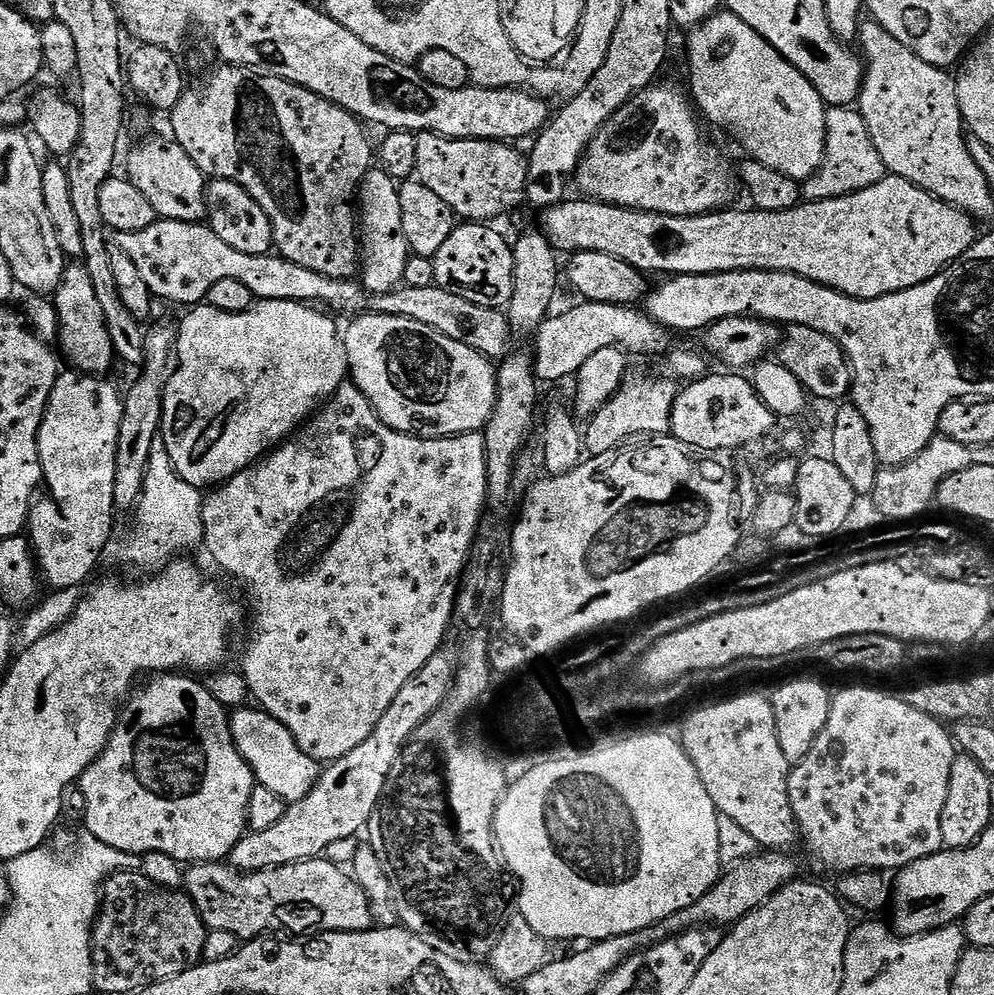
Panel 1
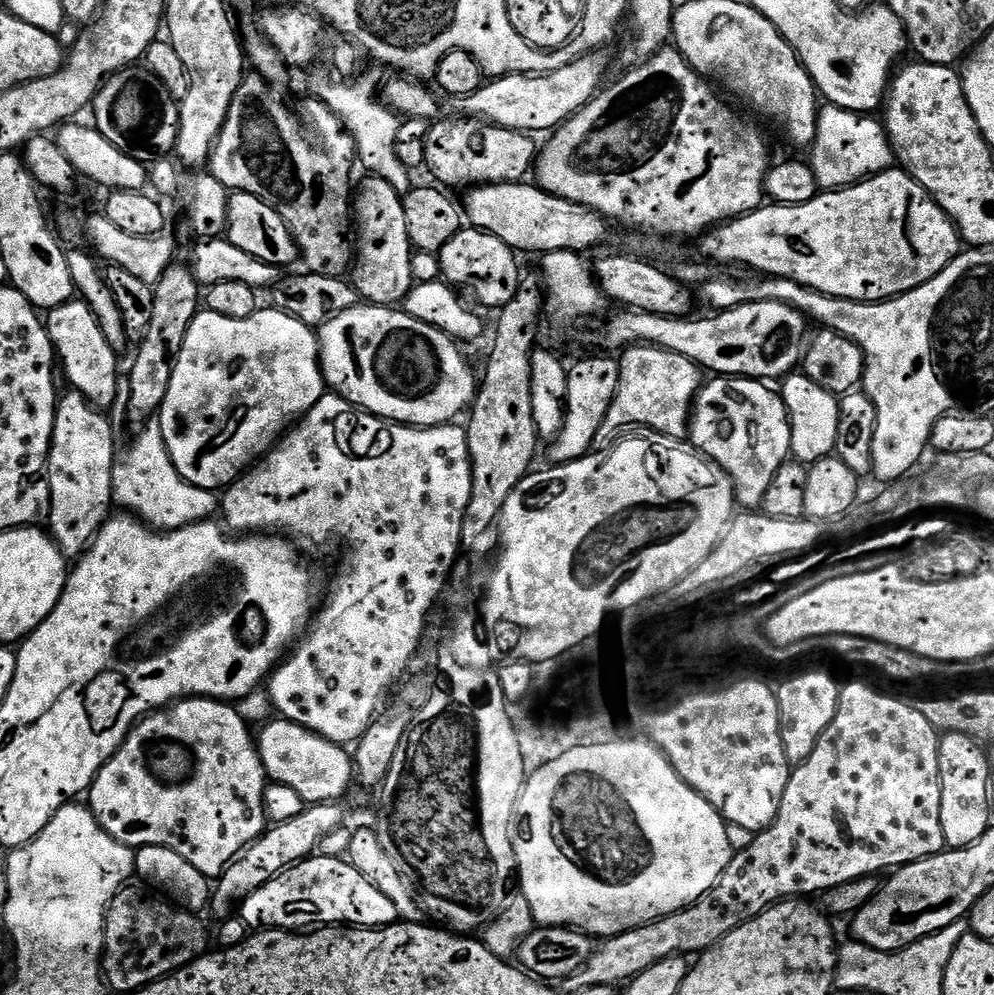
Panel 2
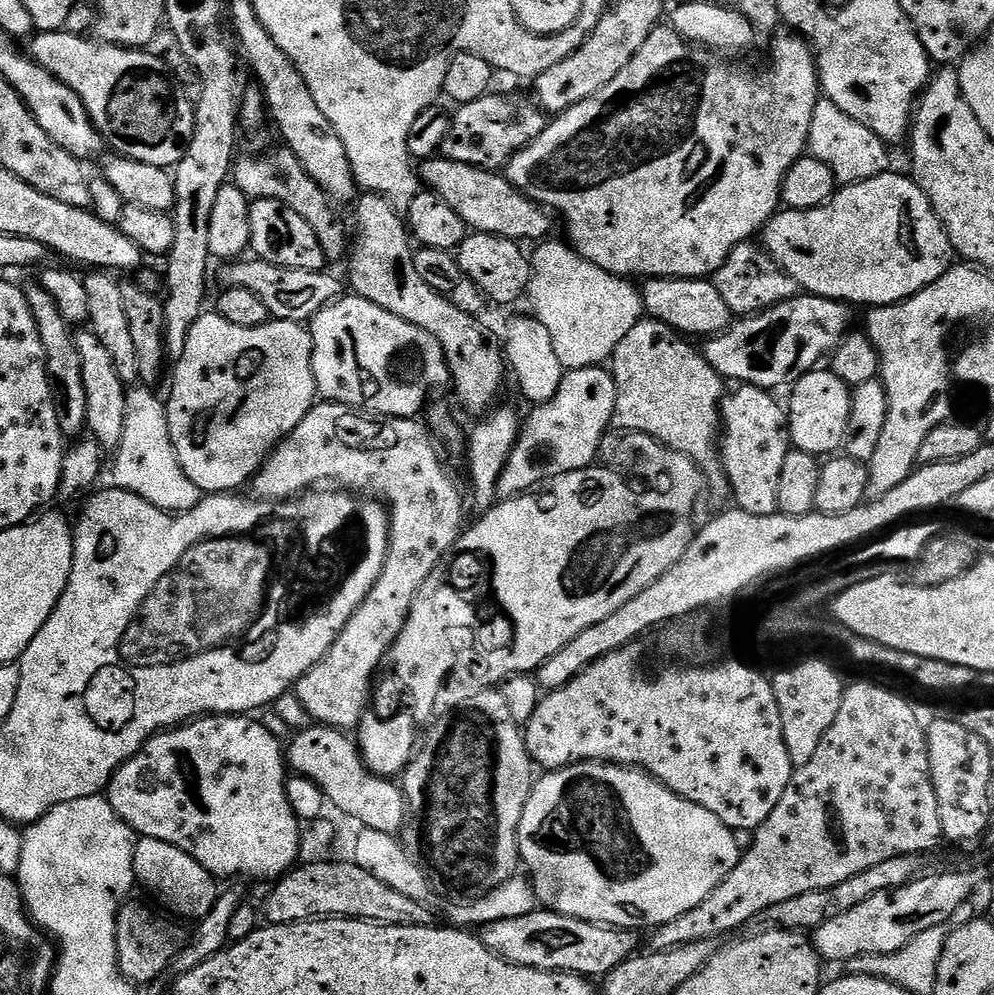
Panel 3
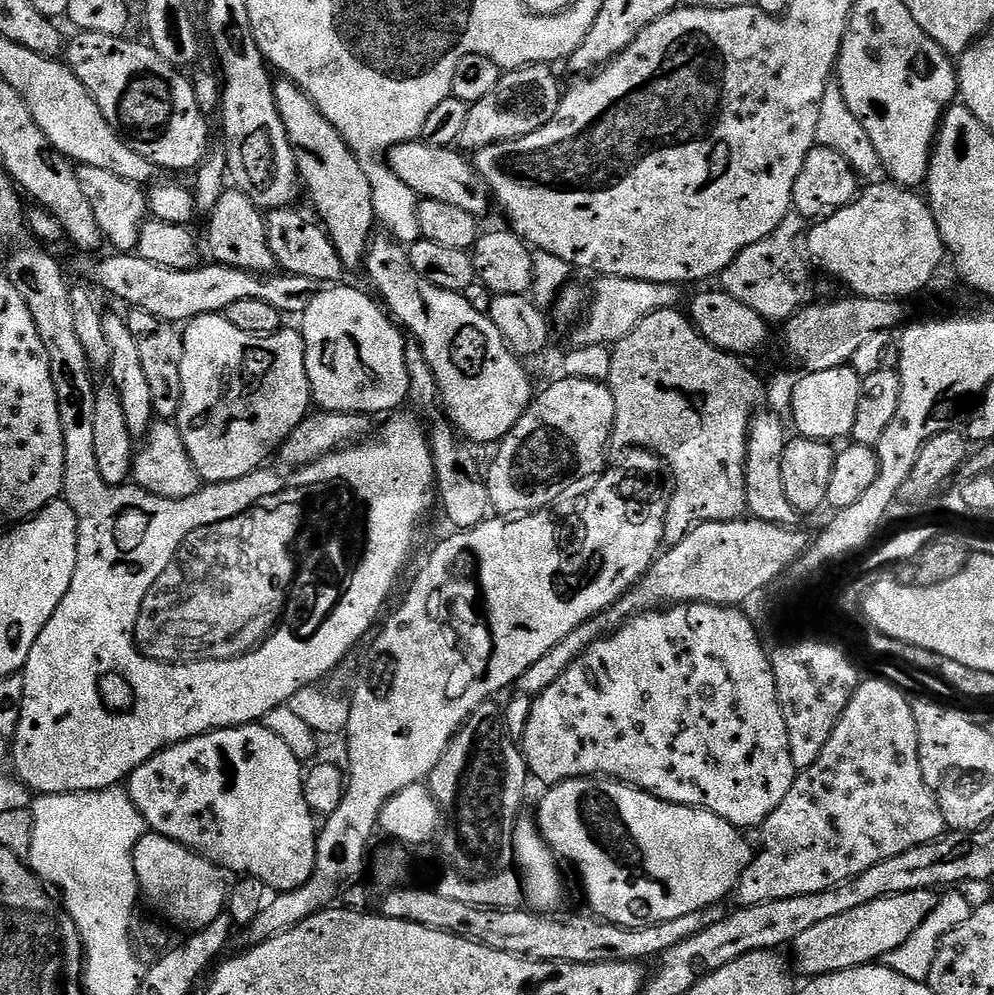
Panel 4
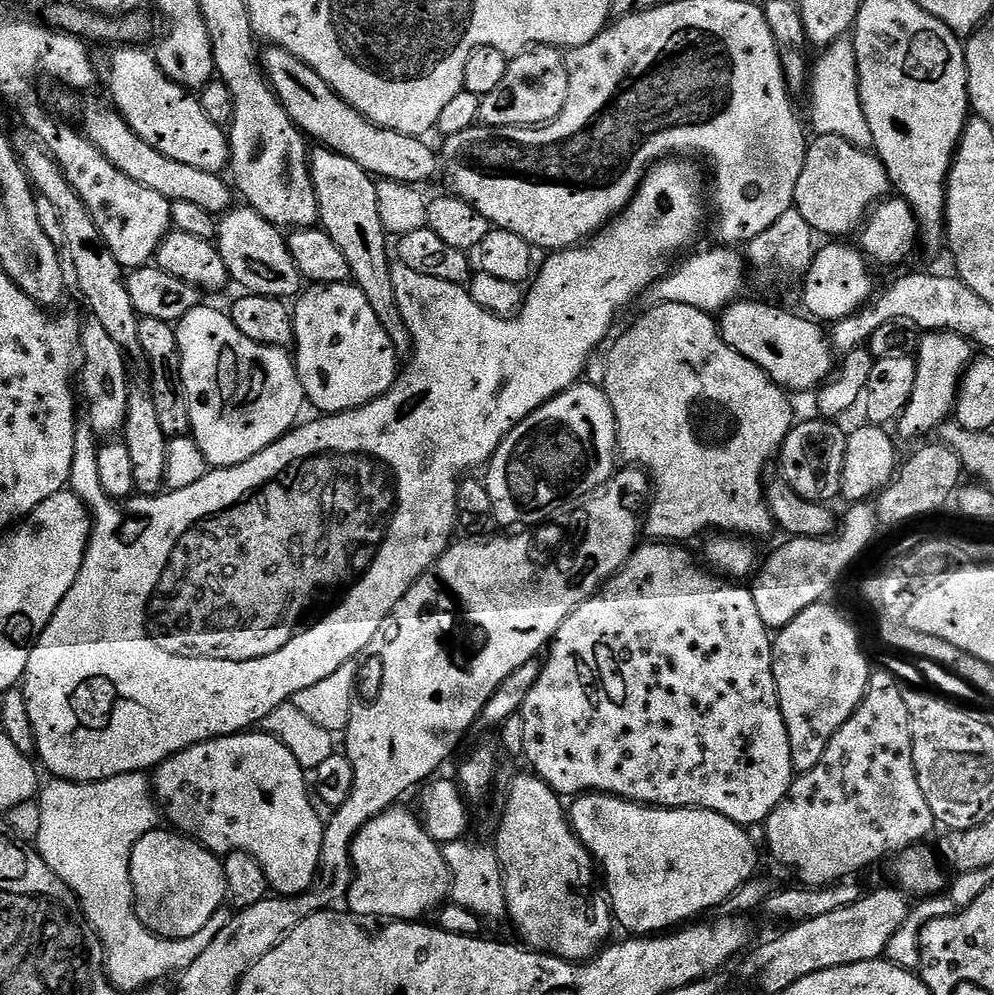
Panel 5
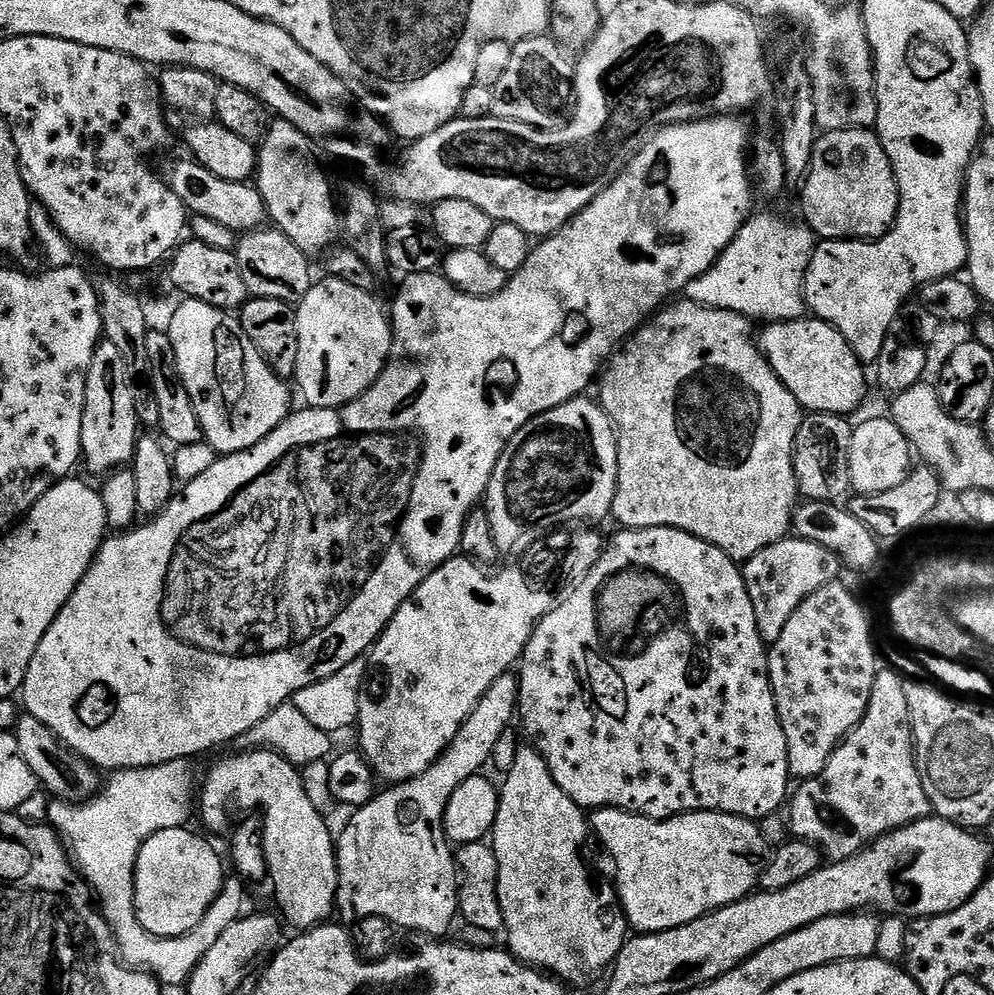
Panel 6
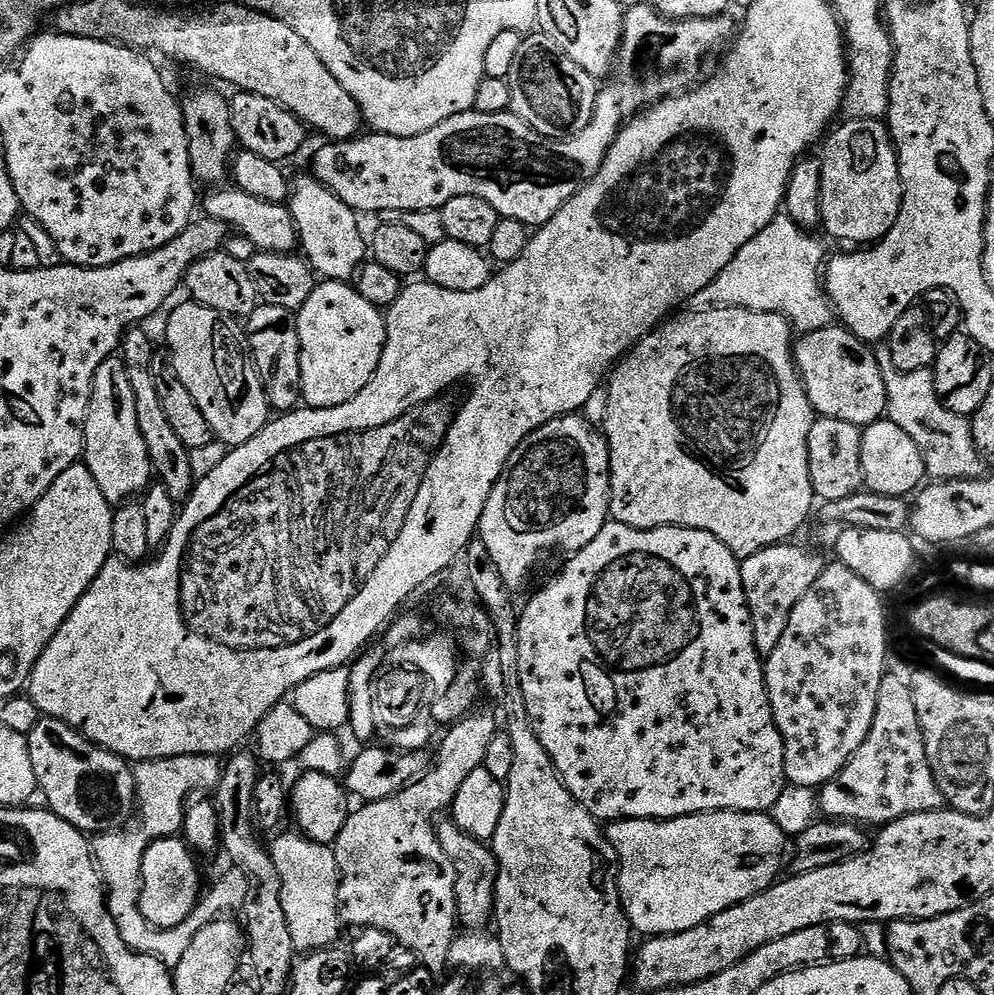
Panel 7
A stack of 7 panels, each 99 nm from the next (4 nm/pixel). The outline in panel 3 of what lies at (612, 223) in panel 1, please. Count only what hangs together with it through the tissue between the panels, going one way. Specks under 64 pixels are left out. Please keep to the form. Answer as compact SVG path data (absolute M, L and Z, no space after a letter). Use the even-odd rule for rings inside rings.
M433 158L419 165L418 176L427 191L442 197L461 216L469 229L477 233L504 236L517 242L540 242L549 235L547 232L552 228L553 217L529 196L520 193L508 181L507 175L499 171L470 166L466 162ZM895 170L883 172L881 176L875 176L869 180L859 180L856 184L850 184L841 187L836 195L828 201L827 204L811 208L805 212L795 210L780 210L769 220L762 233L763 247L767 253L776 260L781 268L799 284L805 293L813 296L825 296L831 300L843 300L849 306L856 304L868 304L867 306L883 306L885 304L898 304L901 300L909 300L914 294L918 294L926 286L930 286L936 281L942 273L947 272L950 267L950 245L948 242L948 233L945 232L943 224L940 223L932 204L926 198L926 194L916 185L911 175L904 174L899 176Z

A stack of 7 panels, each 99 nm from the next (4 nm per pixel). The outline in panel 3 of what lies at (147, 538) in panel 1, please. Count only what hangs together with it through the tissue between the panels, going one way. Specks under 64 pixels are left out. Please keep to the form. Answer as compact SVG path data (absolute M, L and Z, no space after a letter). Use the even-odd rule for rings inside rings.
M148 386L128 388L126 398L126 430L122 430L122 442L116 447L112 464L111 483L117 488L138 494L146 502L158 506L164 512L179 514L188 512L202 498L201 490L190 482L186 470L182 470L174 442L170 438L168 406L155 396Z

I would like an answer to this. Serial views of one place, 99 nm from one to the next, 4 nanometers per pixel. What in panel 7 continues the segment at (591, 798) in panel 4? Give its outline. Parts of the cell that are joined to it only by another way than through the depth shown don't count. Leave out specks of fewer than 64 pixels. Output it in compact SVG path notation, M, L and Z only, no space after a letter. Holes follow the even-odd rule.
M701 812L698 816L679 816L676 820L617 820L607 825L606 835L609 844L612 846L615 859L618 861L620 901L624 904L624 913L628 915L629 925L637 933L645 932L643 935L648 938L685 932L718 914L722 914L722 910L733 908L735 904L741 904L750 898L754 898L776 883L781 875L780 859L783 856L785 859L786 856L786 848L784 852L786 835L775 824L771 815L763 812Z

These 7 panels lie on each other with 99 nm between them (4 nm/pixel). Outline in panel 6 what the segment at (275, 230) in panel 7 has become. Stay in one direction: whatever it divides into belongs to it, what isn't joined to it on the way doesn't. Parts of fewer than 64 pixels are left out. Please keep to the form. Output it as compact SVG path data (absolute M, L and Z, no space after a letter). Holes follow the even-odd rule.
M191 158L185 160L172 160L162 169L166 186L182 198L185 208L192 216L210 218L226 226L226 230L237 234L254 232L257 228L265 227L268 220L268 211L262 202L258 189L248 182L226 182L218 178L218 174L210 174L201 164Z

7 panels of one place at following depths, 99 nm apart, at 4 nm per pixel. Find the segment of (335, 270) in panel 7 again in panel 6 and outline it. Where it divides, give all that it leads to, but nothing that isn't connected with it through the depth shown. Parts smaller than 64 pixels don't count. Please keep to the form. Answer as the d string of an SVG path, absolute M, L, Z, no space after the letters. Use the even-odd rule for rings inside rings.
M285 120L273 121L269 128L267 125L258 144L254 186L262 196L268 220L278 231L286 234L286 238L306 254L323 253L337 243L342 232L337 203L335 206L332 202L332 190L323 170L304 153L304 147L310 144L308 137Z

